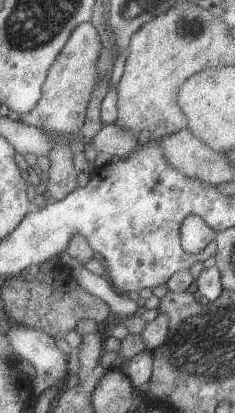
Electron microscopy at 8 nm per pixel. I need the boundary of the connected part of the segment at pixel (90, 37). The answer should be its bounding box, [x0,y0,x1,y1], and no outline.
[19,22,101,135]

